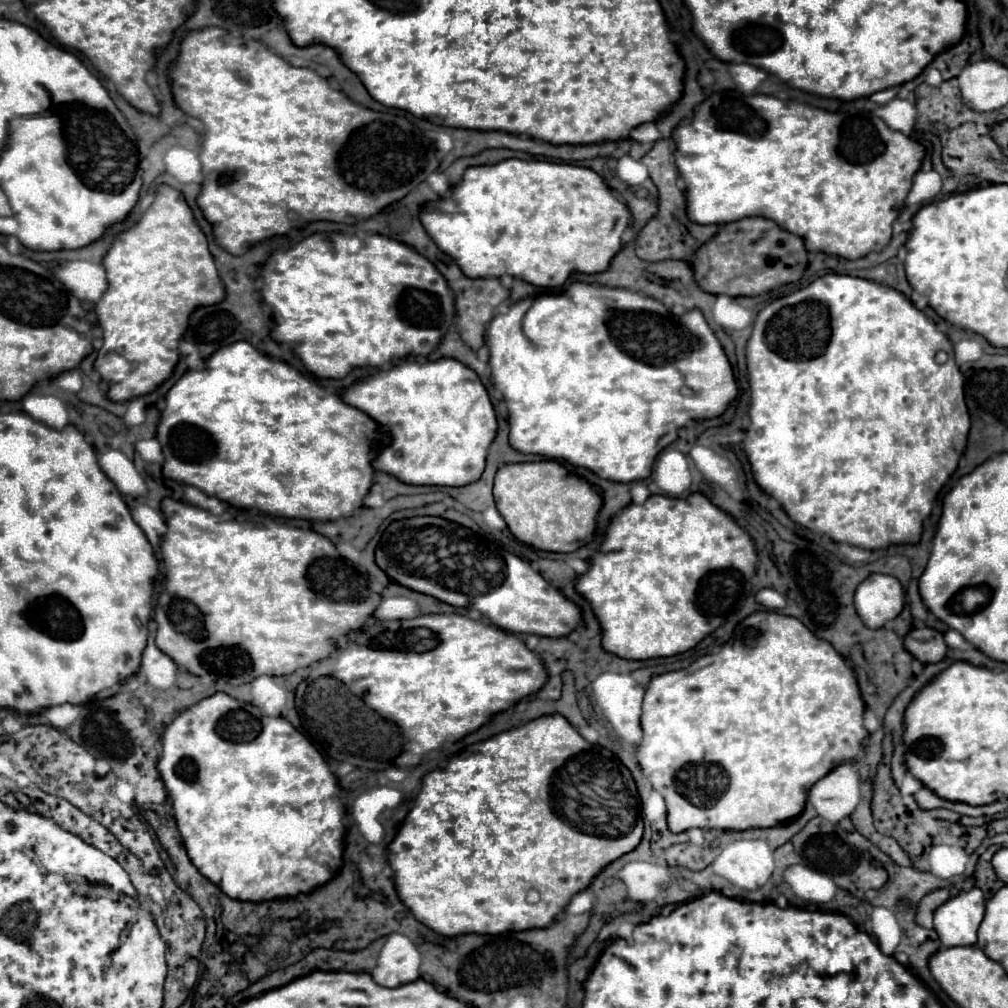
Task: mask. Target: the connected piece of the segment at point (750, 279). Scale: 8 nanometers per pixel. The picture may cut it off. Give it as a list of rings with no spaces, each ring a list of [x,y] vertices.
[[[749,217],[723,225],[711,241],[701,245],[695,253],[693,271],[695,281],[707,293],[753,297],[799,281],[807,269],[807,263],[805,241],[799,235],[777,227],[771,219]]]

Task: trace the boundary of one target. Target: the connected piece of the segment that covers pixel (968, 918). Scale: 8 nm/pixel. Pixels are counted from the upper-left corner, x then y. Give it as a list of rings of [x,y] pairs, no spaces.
[[[973,887],[949,899],[935,911],[935,931],[945,947],[977,943],[977,929],[985,917],[985,897]]]

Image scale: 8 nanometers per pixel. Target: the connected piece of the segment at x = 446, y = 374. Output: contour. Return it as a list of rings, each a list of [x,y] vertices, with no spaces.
[[[439,359],[425,365],[417,361],[399,361],[389,369],[353,383],[345,391],[343,401],[379,421],[383,431],[393,439],[389,447],[379,449],[375,459],[377,471],[391,473],[403,483],[441,487],[465,487],[465,483],[473,483],[473,479],[479,479],[481,471],[485,471],[487,451],[497,437],[495,407],[479,375],[455,359]]]

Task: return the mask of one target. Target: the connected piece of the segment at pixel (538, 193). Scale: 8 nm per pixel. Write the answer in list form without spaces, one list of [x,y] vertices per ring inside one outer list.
[[[507,159],[501,161],[497,165],[489,165],[489,167],[469,167],[463,175],[463,181],[459,185],[453,187],[453,195],[449,199],[439,199],[435,203],[427,203],[421,209],[421,223],[427,229],[427,233],[431,235],[431,239],[437,243],[437,247],[451,255],[459,267],[463,269],[463,273],[467,277],[501,277],[501,275],[513,275],[519,277],[531,285],[537,287],[561,287],[571,273],[603,273],[609,269],[611,261],[615,259],[615,255],[623,249],[623,231],[629,227],[631,223],[631,211],[627,209],[627,205],[623,201],[619,201],[617,197],[613,197],[611,189],[605,187],[603,179],[587,169],[587,167],[577,167],[577,165],[567,165],[567,163],[547,163],[547,161],[521,161],[521,159]]]

